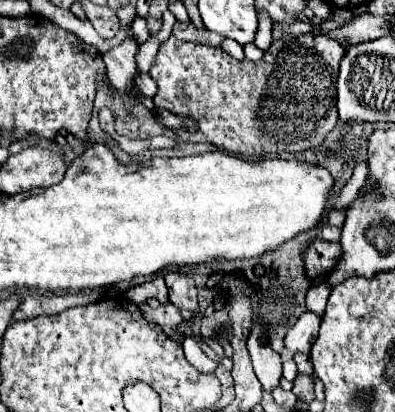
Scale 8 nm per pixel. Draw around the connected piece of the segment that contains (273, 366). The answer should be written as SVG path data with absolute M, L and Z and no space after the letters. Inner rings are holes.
M257 323L251 325L251 333L247 337L247 349L253 361L255 375L261 381L263 389L273 391L281 379L281 357L265 343L263 327Z

